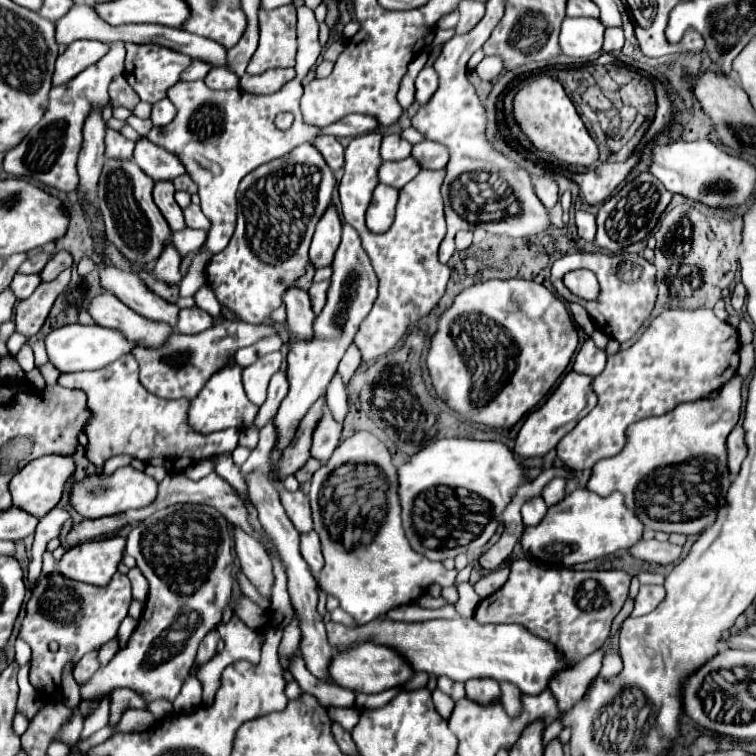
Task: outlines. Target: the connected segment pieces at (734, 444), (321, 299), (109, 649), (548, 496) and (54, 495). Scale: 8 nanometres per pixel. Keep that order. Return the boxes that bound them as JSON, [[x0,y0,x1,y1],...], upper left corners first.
[[726,424,746,476],[308,280,330,314],[98,636,118,666],[542,478,566,506],[10,454,76,518]]

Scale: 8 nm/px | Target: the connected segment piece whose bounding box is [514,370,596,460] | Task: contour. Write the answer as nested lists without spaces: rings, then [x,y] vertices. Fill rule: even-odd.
[[[570,370],[568,374],[564,374],[558,388],[548,396],[548,400],[528,414],[514,440],[514,452],[524,460],[542,458],[552,448],[556,448],[556,444],[578,424],[582,412],[590,412],[594,406],[596,406],[596,394],[592,390],[592,376]]]

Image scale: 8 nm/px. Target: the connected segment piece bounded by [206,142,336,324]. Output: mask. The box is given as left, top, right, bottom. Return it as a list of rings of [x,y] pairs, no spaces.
[[[306,142],[296,146],[288,156],[274,162],[262,164],[258,170],[252,170],[238,188],[238,224],[230,244],[212,256],[212,262],[206,266],[207,282],[212,286],[218,302],[236,314],[238,320],[250,324],[262,324],[270,312],[282,304],[282,294],[290,284],[294,284],[306,272],[308,246],[314,234],[314,226],[330,204],[332,192],[336,186],[334,172],[326,166],[326,160],[318,150]]]

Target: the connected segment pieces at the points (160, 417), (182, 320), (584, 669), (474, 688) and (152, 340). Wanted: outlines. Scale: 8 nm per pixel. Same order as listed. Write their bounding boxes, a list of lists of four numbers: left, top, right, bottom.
[[58,354,240,472],[176,306,214,334],[548,642,610,710],[466,678,500,704],[88,292,174,348]]

